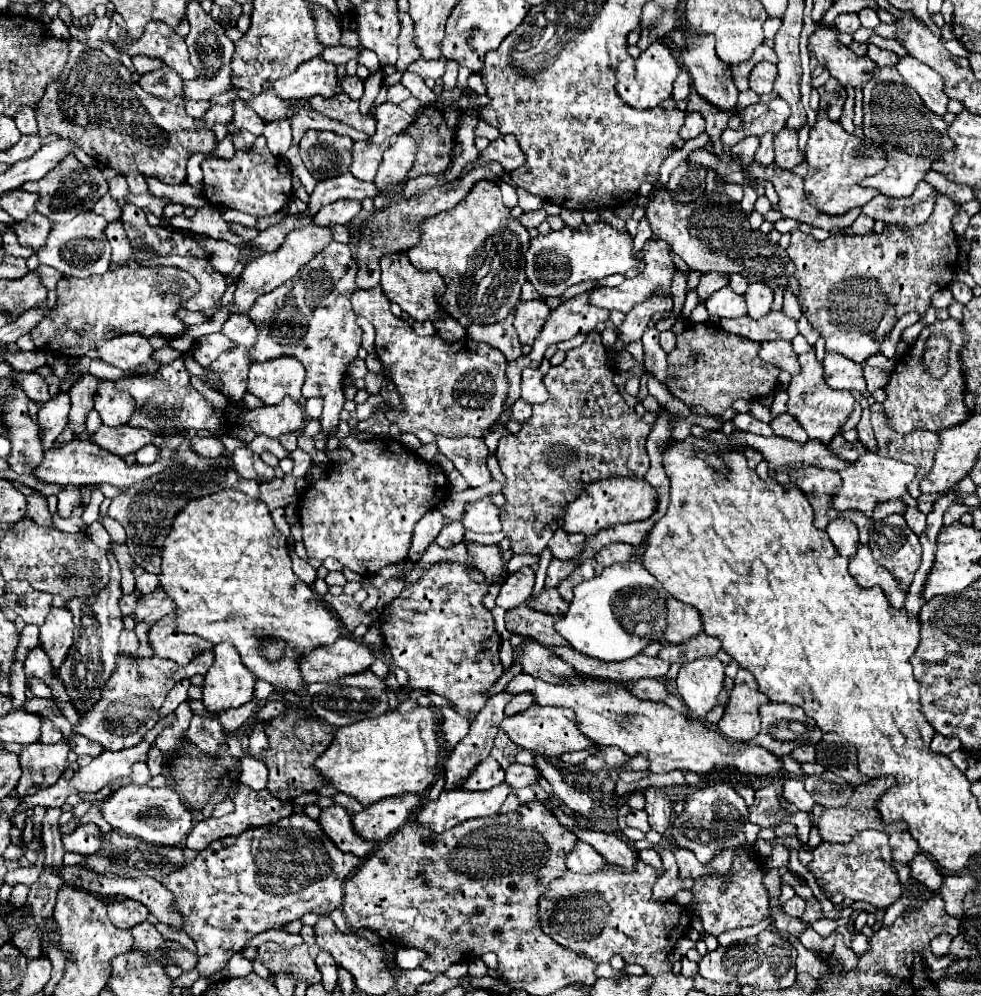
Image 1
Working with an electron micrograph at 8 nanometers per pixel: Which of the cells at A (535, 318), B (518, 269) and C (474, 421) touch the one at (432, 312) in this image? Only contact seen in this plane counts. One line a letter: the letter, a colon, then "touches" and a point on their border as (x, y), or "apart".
A: apart
B: touches (427, 271)
C: touches (384, 292)

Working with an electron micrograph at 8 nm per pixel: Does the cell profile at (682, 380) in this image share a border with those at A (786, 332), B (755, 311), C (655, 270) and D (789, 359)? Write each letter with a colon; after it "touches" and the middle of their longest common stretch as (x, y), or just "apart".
A: touches (739, 334)
B: apart
C: apart
D: touches (767, 361)

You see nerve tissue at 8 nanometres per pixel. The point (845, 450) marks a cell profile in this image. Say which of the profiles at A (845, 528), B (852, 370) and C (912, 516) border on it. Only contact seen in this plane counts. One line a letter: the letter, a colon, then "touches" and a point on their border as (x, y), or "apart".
A: apart
B: apart
C: apart

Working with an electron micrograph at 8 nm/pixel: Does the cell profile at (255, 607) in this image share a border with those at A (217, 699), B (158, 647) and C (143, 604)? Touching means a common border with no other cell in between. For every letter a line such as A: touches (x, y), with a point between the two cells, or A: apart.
A: touches (239, 656)
B: touches (190, 633)
C: touches (168, 597)

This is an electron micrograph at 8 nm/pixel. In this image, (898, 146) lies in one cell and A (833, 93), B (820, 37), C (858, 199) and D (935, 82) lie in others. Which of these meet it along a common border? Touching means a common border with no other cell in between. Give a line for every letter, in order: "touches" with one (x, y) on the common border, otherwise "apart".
A: apart
B: touches (870, 78)
C: touches (880, 170)
D: touches (922, 100)

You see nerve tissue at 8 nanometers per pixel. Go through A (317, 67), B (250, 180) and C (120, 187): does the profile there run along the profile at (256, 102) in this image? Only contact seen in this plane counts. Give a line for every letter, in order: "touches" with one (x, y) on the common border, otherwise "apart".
A: touches (280, 96)
B: apart
C: apart

